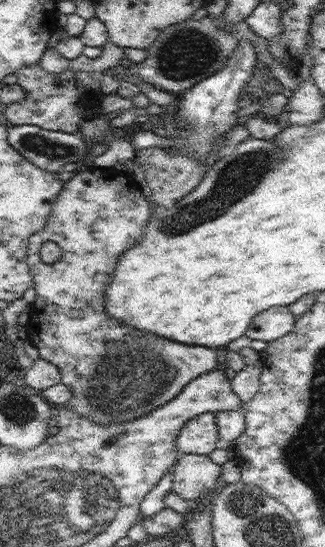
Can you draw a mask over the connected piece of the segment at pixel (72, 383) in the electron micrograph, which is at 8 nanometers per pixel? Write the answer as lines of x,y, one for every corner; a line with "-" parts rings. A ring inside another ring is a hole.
112,166
81,167
73,178
64,182
46,226
28,238
32,247
36,246
35,249
46,241
56,242
62,248
62,257
54,263
46,264
40,256
30,256
28,253
27,263
38,298
31,304
29,321
23,328
24,338
38,348
40,358
59,368
61,382
71,388
72,398
62,407
71,408
80,417
98,425
120,424
150,415
153,410
176,398
191,379
218,366
213,348
186,346
162,336
152,336
148,332
144,334
136,328
124,326
120,320
114,320
107,313
106,289
112,282
118,256
134,248
136,242
144,238
144,228
150,221
152,207
151,201
142,195
134,176
115,171

